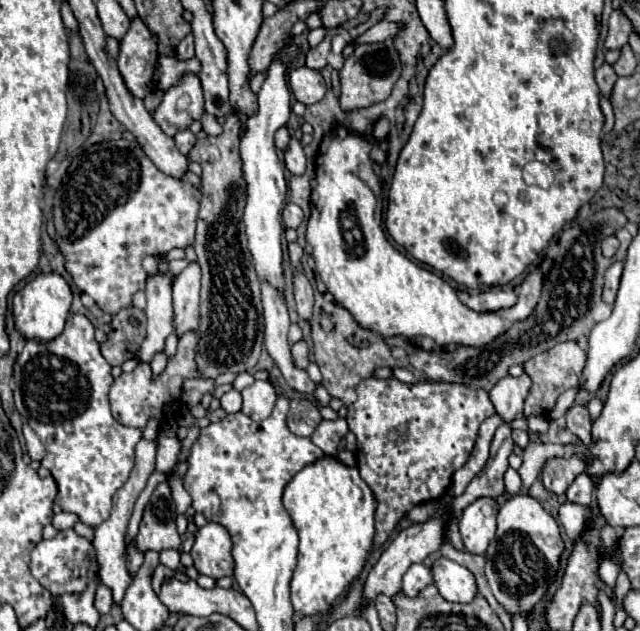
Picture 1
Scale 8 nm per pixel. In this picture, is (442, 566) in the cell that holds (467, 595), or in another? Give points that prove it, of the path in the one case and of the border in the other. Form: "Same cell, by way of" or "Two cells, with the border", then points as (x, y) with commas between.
Same cell, by way of (454, 578)

